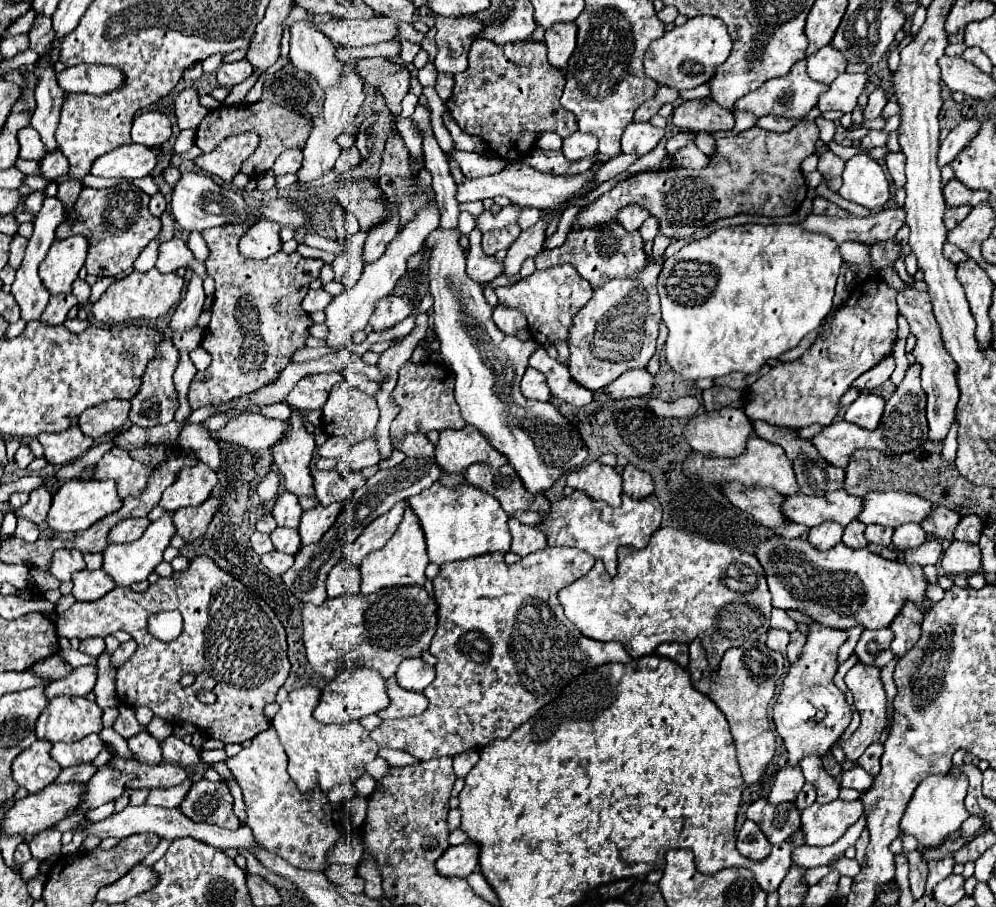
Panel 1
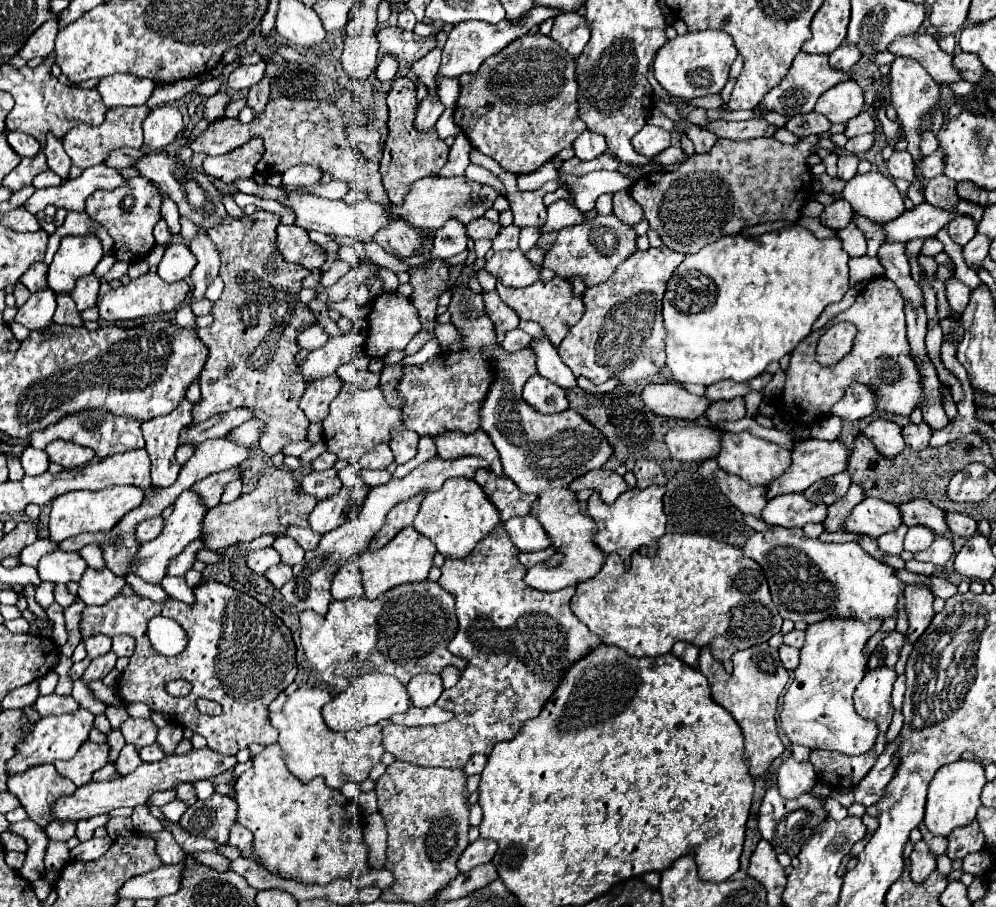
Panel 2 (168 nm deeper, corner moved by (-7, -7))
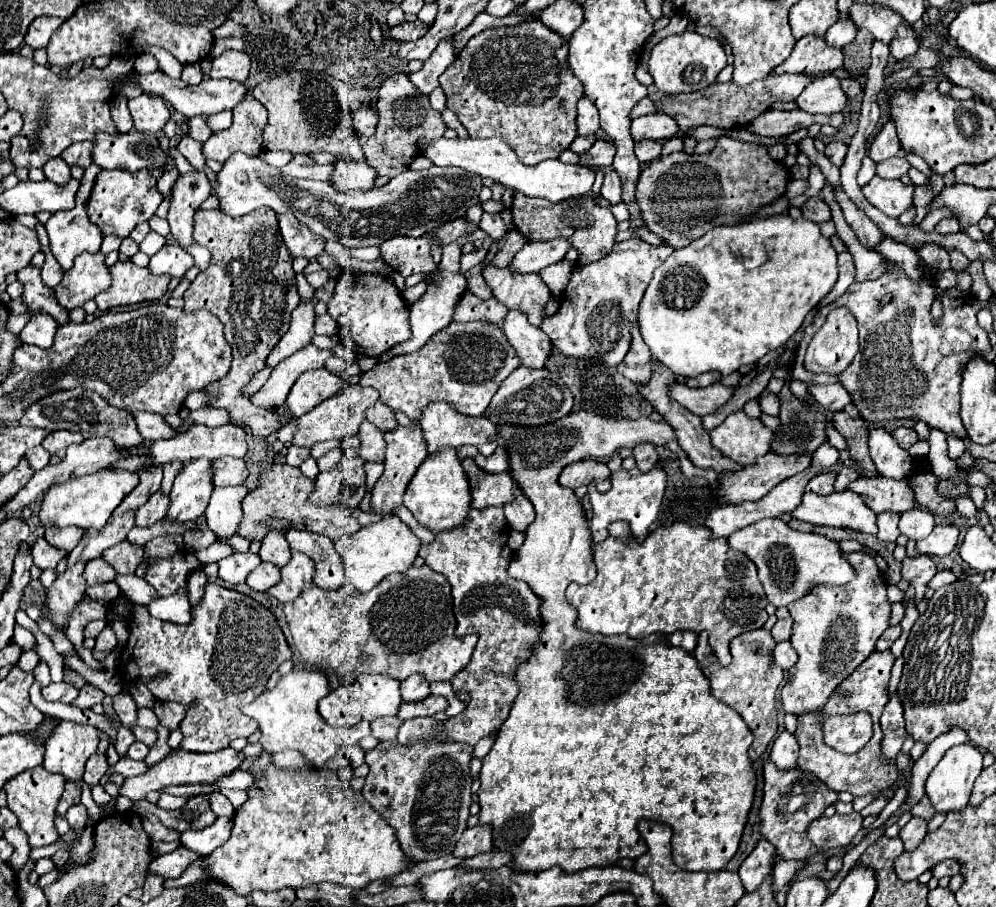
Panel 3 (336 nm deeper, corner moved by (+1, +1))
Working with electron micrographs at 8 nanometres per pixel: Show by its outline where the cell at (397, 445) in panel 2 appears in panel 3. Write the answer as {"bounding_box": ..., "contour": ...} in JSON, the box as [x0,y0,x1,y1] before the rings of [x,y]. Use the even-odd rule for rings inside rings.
{"bounding_box":[365,400,397,432],"contour":[[[377,400],[371,408],[365,410],[365,418],[371,424],[375,424],[377,428],[383,428],[383,432],[397,428],[397,420],[393,416],[393,410],[387,404],[383,404],[381,400]]]}

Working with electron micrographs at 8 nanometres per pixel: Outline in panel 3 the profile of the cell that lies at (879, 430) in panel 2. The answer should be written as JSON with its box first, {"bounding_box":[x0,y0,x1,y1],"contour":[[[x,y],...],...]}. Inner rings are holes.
{"bounding_box":[869,428,913,480],"contour":[[[875,428],[869,436],[869,450],[871,458],[877,466],[877,474],[893,480],[905,480],[907,474],[913,470],[913,460],[907,450],[901,450],[895,438],[883,430]]]}

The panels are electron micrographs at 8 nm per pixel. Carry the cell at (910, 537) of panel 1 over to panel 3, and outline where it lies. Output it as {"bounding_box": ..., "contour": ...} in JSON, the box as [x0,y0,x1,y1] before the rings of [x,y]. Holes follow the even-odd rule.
{"bounding_box":[899,508,935,540],"contour":[[[913,508],[913,510],[901,514],[899,530],[909,540],[923,540],[925,536],[931,534],[933,528],[935,528],[935,516],[929,510]]]}

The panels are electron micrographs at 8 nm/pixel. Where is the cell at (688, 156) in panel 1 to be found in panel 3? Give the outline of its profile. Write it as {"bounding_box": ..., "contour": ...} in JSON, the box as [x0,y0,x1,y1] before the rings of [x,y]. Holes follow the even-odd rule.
{"bounding_box":[635,140,661,162],"contour":[[[653,140],[635,142],[635,156],[639,162],[651,162],[653,158],[661,156],[661,144],[653,142]]]}

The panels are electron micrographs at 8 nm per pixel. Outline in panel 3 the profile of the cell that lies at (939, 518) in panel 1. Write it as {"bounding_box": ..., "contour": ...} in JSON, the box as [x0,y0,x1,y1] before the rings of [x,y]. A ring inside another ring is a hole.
{"bounding_box":[847,478,915,512],"contour":[[[857,478],[847,486],[847,490],[857,492],[863,496],[865,504],[873,512],[905,512],[915,506],[913,490],[907,486],[907,482],[897,480],[883,480],[883,478]]]}

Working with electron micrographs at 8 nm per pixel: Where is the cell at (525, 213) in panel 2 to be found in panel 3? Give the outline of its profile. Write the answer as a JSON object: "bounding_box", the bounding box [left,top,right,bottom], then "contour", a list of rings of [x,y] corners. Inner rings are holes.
{"bounding_box":[441,108,469,138],"contour":[[[445,108],[445,110],[441,112],[441,118],[443,118],[443,122],[445,122],[448,128],[453,128],[456,131],[457,136],[459,138],[469,137],[467,131],[465,130],[463,125],[459,122],[459,120],[457,120],[457,116],[455,116],[453,112],[449,112],[449,110]]]}

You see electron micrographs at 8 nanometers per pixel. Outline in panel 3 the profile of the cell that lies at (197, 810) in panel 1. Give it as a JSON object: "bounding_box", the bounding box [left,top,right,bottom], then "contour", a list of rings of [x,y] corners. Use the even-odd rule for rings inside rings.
{"bounding_box":[135,796,215,832],"contour":[[[193,796],[189,798],[189,802],[181,808],[181,810],[161,810],[155,804],[149,804],[147,800],[143,800],[141,804],[137,804],[135,808],[141,816],[145,816],[147,812],[155,814],[167,828],[183,832],[183,830],[201,830],[207,828],[215,822],[215,814],[209,808],[209,802],[203,800],[201,796]]]}

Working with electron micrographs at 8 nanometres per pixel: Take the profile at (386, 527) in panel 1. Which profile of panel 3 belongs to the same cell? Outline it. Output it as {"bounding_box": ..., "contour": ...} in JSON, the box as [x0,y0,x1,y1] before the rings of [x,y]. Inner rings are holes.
{"bounding_box":[371,424,427,514],"contour":[[[411,424],[411,426],[397,426],[395,430],[385,432],[385,442],[387,442],[387,454],[385,454],[385,470],[379,476],[373,492],[371,492],[371,512],[373,514],[391,514],[393,508],[401,506],[401,496],[405,494],[405,488],[413,476],[413,472],[417,470],[417,464],[421,464],[421,460],[425,460],[427,456],[427,444],[423,440],[421,428],[419,424]]]}

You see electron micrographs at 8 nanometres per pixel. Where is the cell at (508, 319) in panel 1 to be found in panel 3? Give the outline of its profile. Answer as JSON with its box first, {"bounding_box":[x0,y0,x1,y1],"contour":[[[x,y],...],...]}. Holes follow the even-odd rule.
{"bounding_box":[465,264,493,300],"contour":[[[481,264],[473,266],[471,270],[467,270],[465,276],[467,276],[467,282],[469,282],[469,292],[471,292],[471,294],[475,294],[475,296],[481,298],[481,300],[493,298],[491,288],[485,284],[485,280],[483,280],[483,276],[481,276]]]}

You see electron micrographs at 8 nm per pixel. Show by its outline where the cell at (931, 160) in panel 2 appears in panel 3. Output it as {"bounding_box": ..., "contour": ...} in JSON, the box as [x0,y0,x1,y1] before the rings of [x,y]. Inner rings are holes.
{"bounding_box":[875,156,909,178],"contour":[[[893,156],[889,160],[879,162],[875,168],[875,174],[879,178],[901,178],[903,174],[907,174],[907,170],[909,170],[909,162],[901,156]]]}

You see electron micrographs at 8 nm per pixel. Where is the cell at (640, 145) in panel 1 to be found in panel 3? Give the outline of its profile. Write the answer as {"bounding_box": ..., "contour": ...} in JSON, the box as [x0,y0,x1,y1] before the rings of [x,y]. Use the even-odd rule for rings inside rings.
{"bounding_box":[631,114,679,140],"contour":[[[645,114],[631,122],[633,140],[669,140],[679,134],[677,122],[665,114]]]}

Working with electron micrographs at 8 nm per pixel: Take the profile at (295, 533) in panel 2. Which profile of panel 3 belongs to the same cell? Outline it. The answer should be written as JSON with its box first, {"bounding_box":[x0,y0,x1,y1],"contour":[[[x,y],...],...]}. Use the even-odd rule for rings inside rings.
{"bounding_box":[285,530,347,590],"contour":[[[291,530],[285,534],[291,550],[299,550],[307,554],[315,562],[315,572],[313,572],[313,584],[317,588],[325,590],[337,590],[347,582],[345,570],[341,568],[341,558],[335,550],[335,542],[317,536],[311,532],[297,532]]]}

